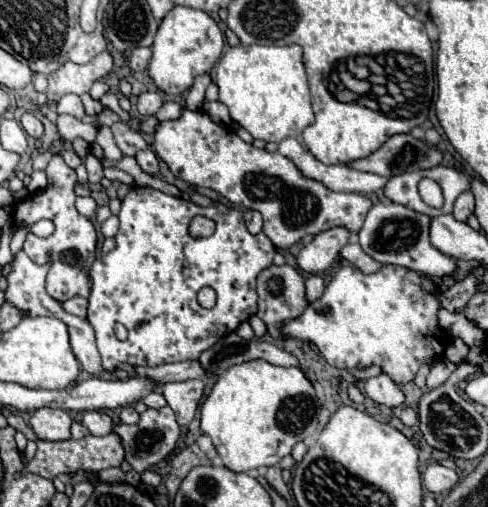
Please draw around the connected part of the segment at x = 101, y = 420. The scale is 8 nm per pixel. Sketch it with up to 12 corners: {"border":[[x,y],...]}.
{"border":[[84,412],[82,424],[94,436],[112,432],[112,418],[98,412]]}

